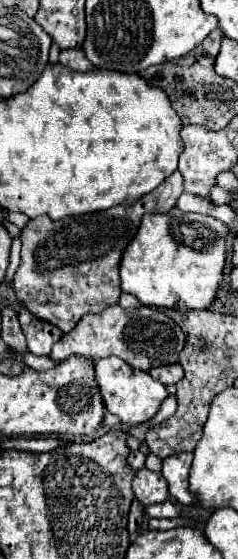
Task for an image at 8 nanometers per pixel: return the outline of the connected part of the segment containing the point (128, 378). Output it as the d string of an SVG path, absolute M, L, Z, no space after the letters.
M119 357L95 359L95 369L97 369L97 385L101 389L101 395L105 397L107 411L117 415L127 425L139 425L151 421L157 415L161 403L169 395L165 385L161 385L161 381L155 381L147 371L133 369Z

